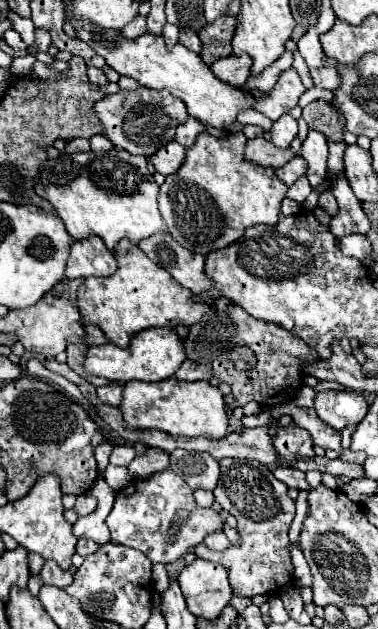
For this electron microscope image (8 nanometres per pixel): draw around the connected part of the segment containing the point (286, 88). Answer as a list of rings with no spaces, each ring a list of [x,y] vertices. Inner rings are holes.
[[[286,69],[278,77],[274,89],[262,101],[258,101],[254,109],[260,113],[280,113],[280,115],[265,115],[274,122],[284,113],[288,113],[292,107],[298,105],[298,99],[304,91],[306,89],[304,89],[298,73],[294,69]]]

